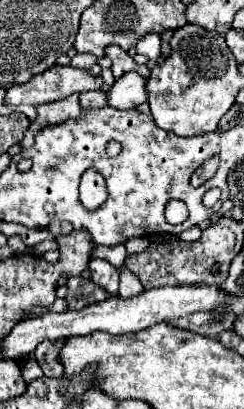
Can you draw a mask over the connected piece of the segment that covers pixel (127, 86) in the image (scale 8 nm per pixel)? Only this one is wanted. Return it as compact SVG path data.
M129 72L115 80L113 88L107 92L109 106L117 110L129 110L143 102L147 102L147 90L145 90L145 78L141 74Z

